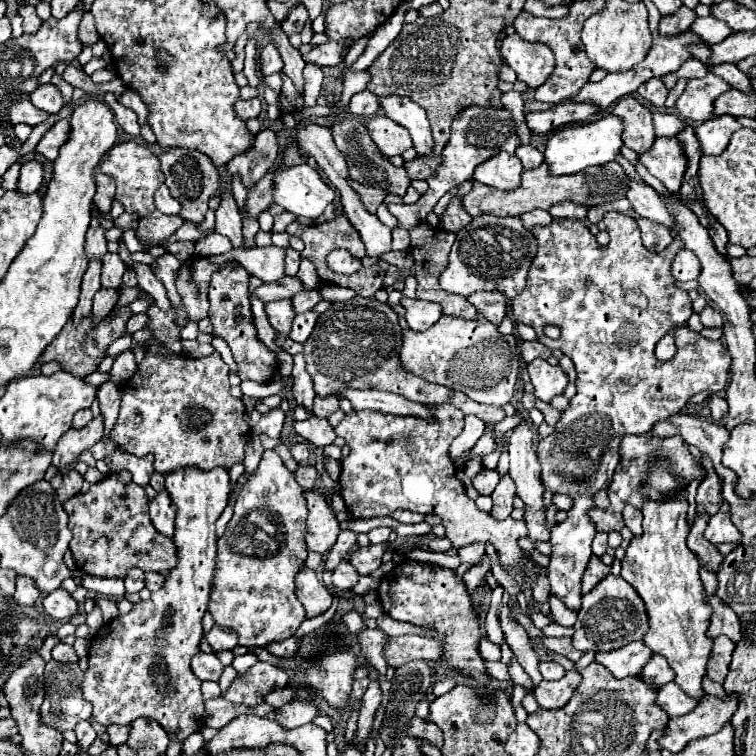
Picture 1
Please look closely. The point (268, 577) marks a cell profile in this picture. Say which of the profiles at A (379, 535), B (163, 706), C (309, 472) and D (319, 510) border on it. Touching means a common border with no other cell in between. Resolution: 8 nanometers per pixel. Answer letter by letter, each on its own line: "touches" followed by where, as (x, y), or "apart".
A: apart
B: touches (213, 574)
C: touches (297, 482)
D: touches (305, 521)

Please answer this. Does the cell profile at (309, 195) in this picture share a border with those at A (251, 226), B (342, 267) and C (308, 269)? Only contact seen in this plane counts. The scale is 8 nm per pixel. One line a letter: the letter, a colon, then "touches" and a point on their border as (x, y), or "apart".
A: apart
B: apart
C: apart

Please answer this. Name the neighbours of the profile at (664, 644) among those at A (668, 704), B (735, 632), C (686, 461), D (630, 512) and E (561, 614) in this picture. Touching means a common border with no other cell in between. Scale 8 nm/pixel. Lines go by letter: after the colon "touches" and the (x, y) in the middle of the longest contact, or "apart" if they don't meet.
A: touches (685, 691)
B: touches (709, 617)
C: touches (675, 483)
D: touches (641, 524)
E: apart

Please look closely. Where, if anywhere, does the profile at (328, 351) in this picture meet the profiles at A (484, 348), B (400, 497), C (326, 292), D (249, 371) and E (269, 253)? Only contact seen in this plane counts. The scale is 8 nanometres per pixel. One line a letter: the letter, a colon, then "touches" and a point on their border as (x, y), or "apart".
A: touches (439, 383)
B: touches (453, 405)
C: touches (345, 301)
D: apart
E: apart

